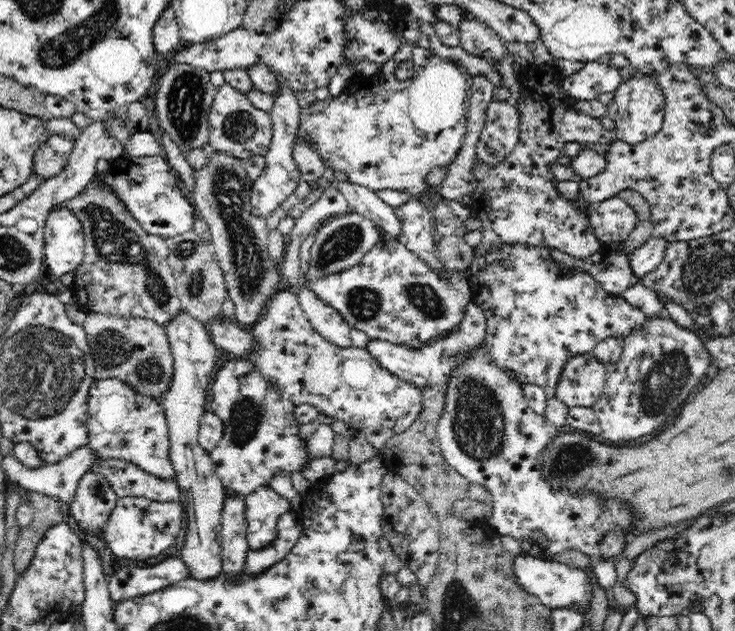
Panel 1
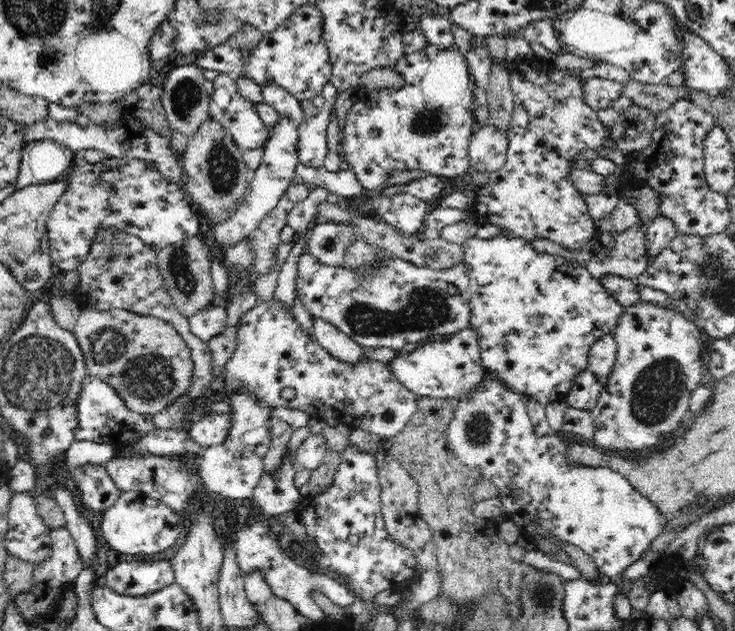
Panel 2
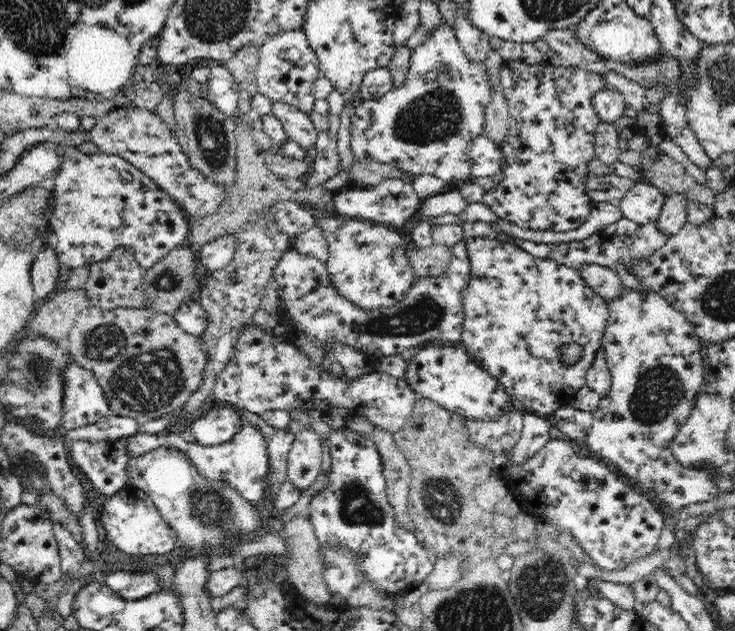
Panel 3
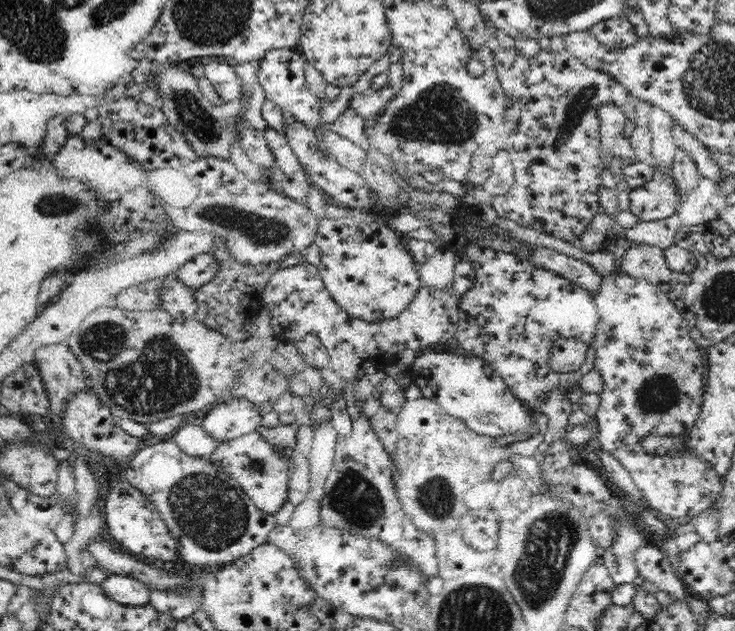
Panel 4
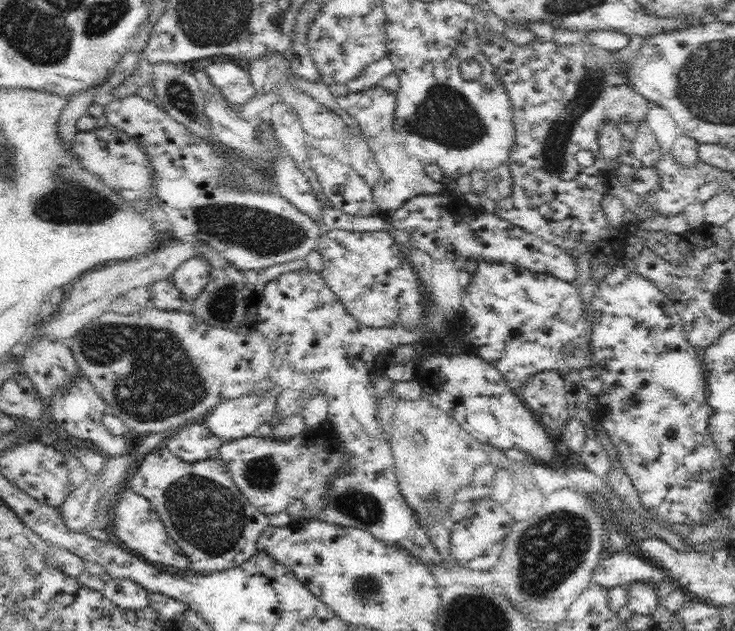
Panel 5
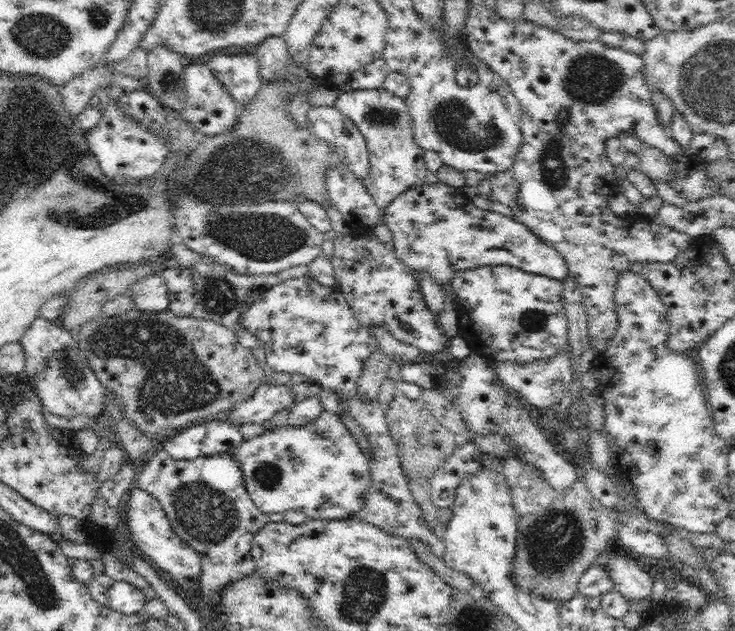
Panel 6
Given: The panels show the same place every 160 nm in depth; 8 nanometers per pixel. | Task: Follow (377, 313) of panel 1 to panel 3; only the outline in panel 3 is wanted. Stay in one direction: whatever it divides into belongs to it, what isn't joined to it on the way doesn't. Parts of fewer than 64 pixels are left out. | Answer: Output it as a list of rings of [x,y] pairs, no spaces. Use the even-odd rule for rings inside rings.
[[[466,240],[451,247],[454,261],[444,276],[419,279],[406,298],[397,305],[372,312],[356,309],[332,289],[326,265],[295,250],[287,252],[274,269],[269,300],[279,300],[281,311],[270,321],[284,334],[300,330],[314,338],[326,358],[334,345],[348,346],[378,360],[382,356],[400,355],[406,348],[421,348],[429,342],[458,344],[463,326],[463,290],[471,279],[471,262]]]

